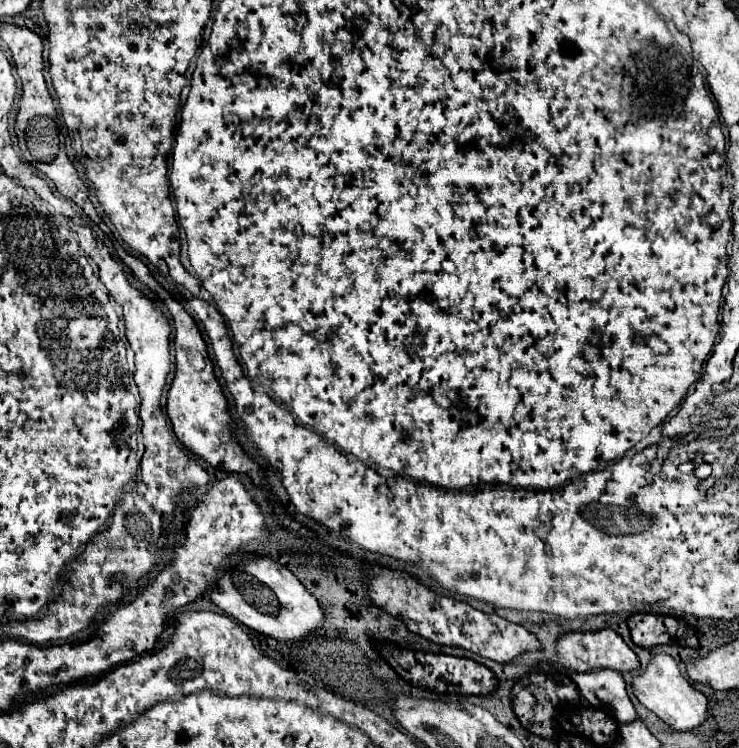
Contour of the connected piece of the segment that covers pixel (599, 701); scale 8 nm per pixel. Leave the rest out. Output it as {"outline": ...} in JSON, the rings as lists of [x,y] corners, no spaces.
{"outline":[[[598,670],[586,674],[572,674],[578,684],[580,694],[590,702],[590,706],[600,710],[610,710],[618,724],[630,724],[638,720],[636,708],[626,694],[626,682],[620,672]]]}

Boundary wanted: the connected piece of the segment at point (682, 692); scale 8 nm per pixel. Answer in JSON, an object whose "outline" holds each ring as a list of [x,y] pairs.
{"outline":[[[658,654],[656,658],[652,658],[646,672],[634,678],[632,690],[634,690],[634,696],[650,712],[654,712],[660,720],[664,720],[670,728],[674,728],[678,732],[690,732],[690,730],[698,728],[700,724],[704,724],[706,718],[708,718],[706,696],[690,686],[690,682],[682,676],[676,660],[668,654]]]}

